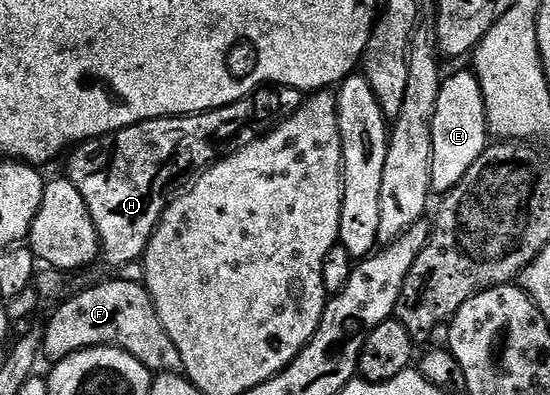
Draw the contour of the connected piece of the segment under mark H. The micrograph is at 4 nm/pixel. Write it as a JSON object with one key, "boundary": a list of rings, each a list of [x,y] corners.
{"boundary":[[[263,87],[249,97],[207,113],[157,117],[124,127],[107,137],[82,142],[69,154],[68,176],[76,191],[84,195],[84,203],[88,203],[88,211],[96,223],[101,260],[114,267],[141,262],[168,204],[166,192],[170,184],[177,177],[205,170],[223,155],[258,140],[284,115],[298,110],[303,100],[301,89]]]}

